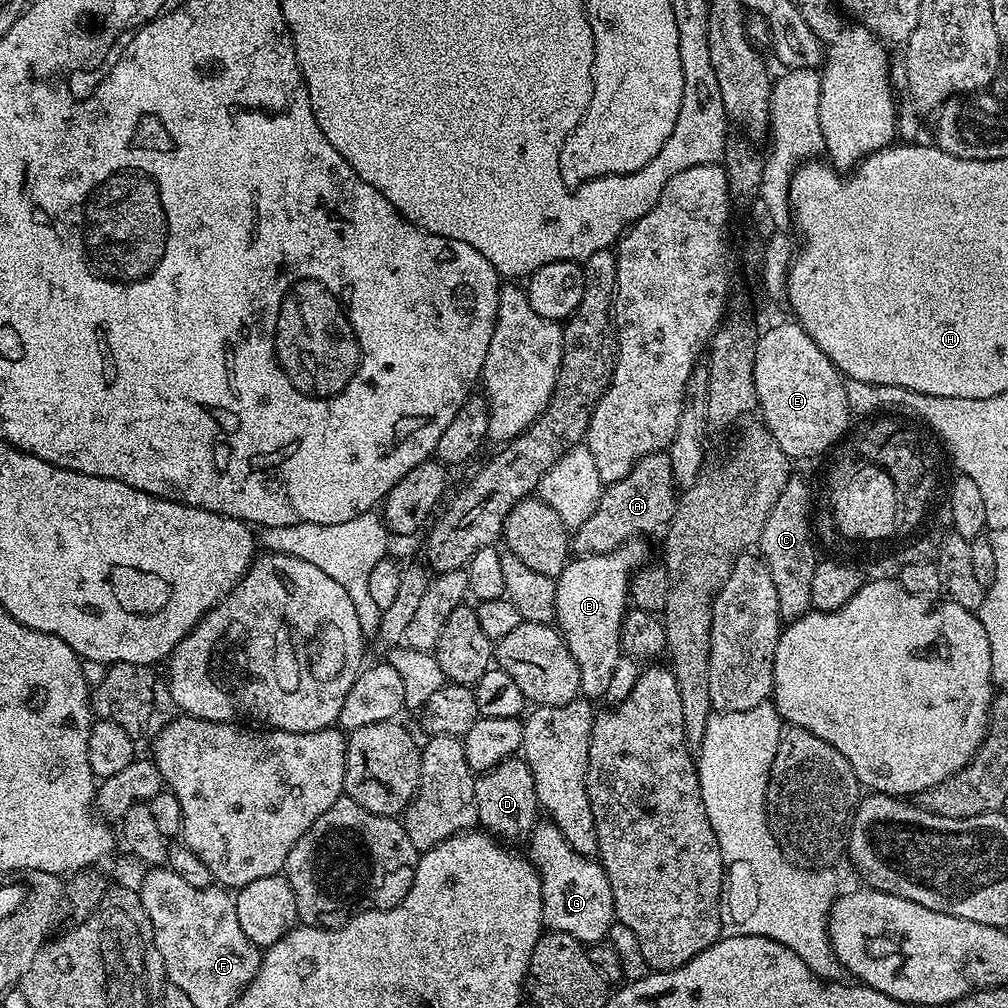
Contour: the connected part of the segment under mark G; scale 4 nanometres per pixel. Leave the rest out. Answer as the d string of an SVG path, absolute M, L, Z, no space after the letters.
M537 823L530 833L531 840L530 859L540 875L542 886L543 927L570 934L570 938L585 946L601 943L616 920L614 898L603 865L593 857L583 856L574 850L554 823Z

